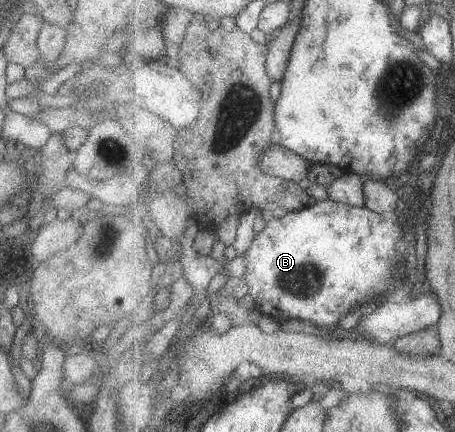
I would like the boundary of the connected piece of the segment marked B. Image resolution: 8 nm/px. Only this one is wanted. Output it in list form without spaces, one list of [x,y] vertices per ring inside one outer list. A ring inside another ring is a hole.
[[[329,198],[326,201],[314,202],[299,211],[292,210],[282,218],[274,216],[268,221],[268,226],[257,235],[252,248],[247,252],[249,265],[244,277],[247,280],[250,288],[249,293],[255,301],[257,311],[260,311],[262,315],[269,315],[280,324],[290,319],[301,319],[309,320],[318,327],[326,327],[330,324],[338,325],[344,317],[353,311],[355,306],[363,306],[366,302],[374,302],[376,298],[384,298],[388,302],[388,297],[392,293],[400,291],[402,286],[406,284],[412,286],[412,277],[409,277],[409,280],[406,279],[405,253],[403,252],[404,245],[408,240],[407,235],[404,224],[400,223],[396,217],[380,214],[367,206],[352,206],[351,204],[336,202]]]

